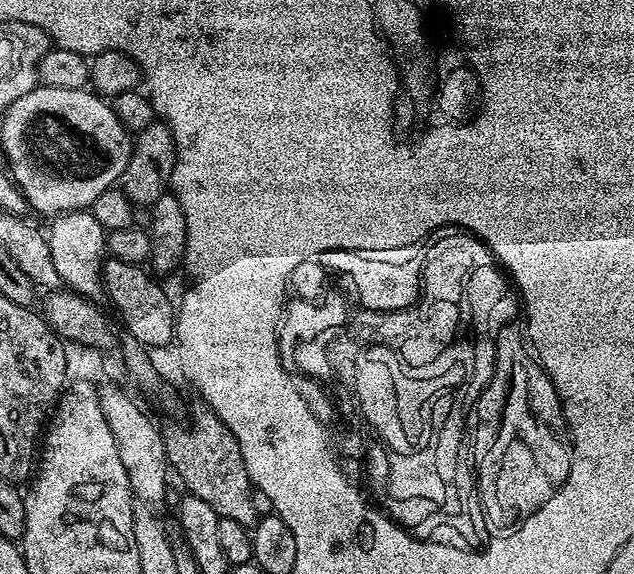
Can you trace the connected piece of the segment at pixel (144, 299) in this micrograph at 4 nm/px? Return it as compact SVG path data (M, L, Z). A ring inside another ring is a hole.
M106 260L103 265L103 285L107 290L107 297L109 293L126 331L129 332L128 336L137 344L150 350L161 349L164 345L172 346L177 335L175 301L165 294L164 287L157 282L160 280L152 272L144 273L145 271L140 265Z

